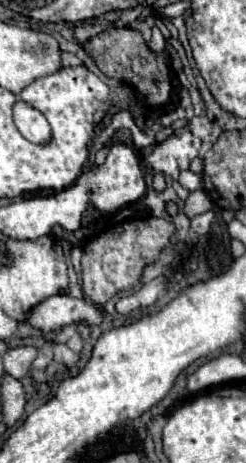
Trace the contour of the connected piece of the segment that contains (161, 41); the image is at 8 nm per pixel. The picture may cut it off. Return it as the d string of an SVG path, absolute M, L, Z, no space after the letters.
M156 25L152 27L152 38L148 46L154 52L161 52L166 47L166 40Z

